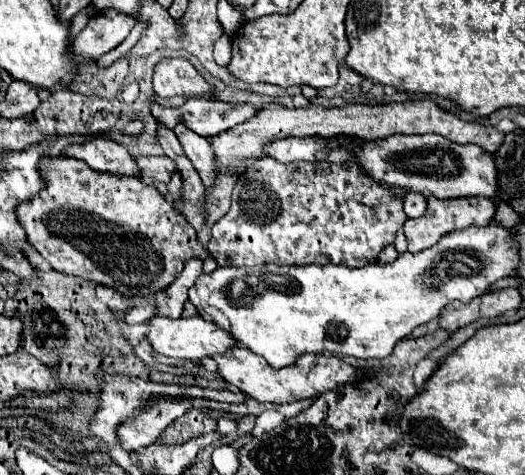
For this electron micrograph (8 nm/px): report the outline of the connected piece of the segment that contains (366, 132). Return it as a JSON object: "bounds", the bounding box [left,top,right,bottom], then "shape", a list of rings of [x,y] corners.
{"bounds":[207,100,503,168],"shape":[[[413,100],[413,102],[403,102],[403,104],[385,104],[385,106],[363,106],[363,104],[347,104],[341,108],[325,108],[325,106],[303,106],[303,108],[287,108],[285,104],[267,104],[263,106],[253,118],[247,122],[233,126],[227,132],[221,132],[213,138],[207,138],[213,146],[213,152],[217,156],[217,162],[223,168],[243,168],[249,162],[257,158],[265,158],[263,146],[267,142],[273,142],[277,138],[287,138],[287,136],[321,136],[321,138],[331,138],[331,136],[355,136],[363,140],[379,140],[387,138],[391,134],[427,134],[435,132],[441,134],[457,144],[477,144],[489,154],[493,154],[501,142],[503,134],[493,130],[491,126],[477,124],[477,122],[463,122],[451,112],[439,108],[431,100]]]}

